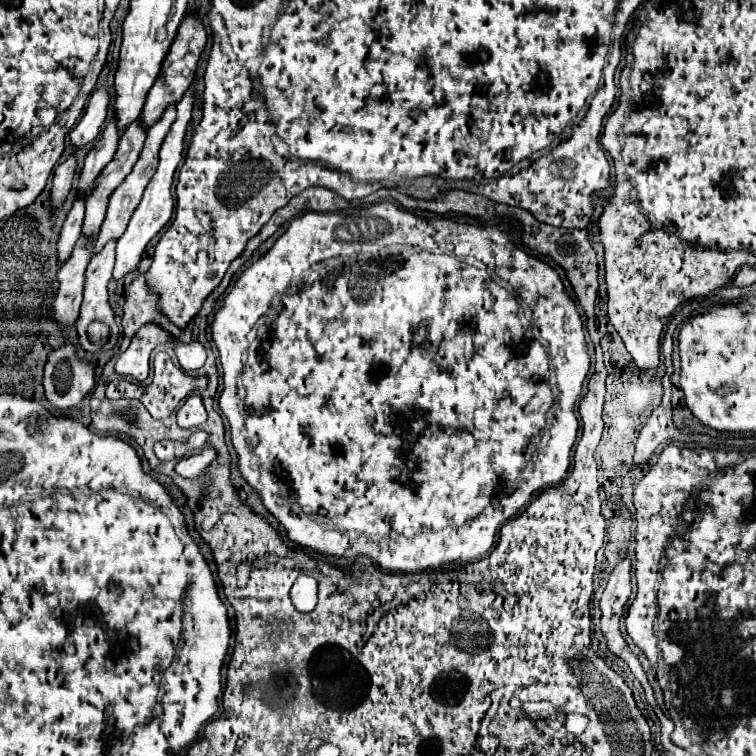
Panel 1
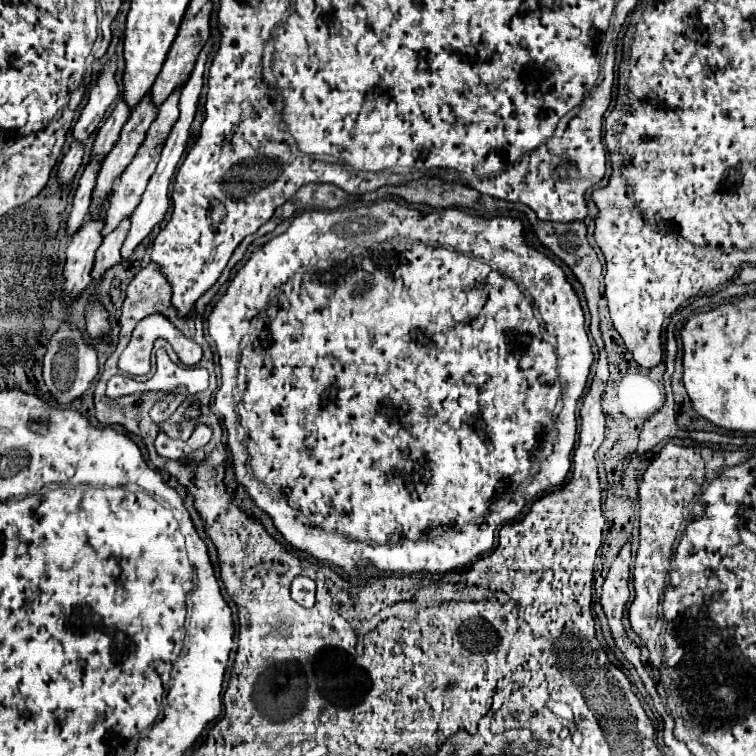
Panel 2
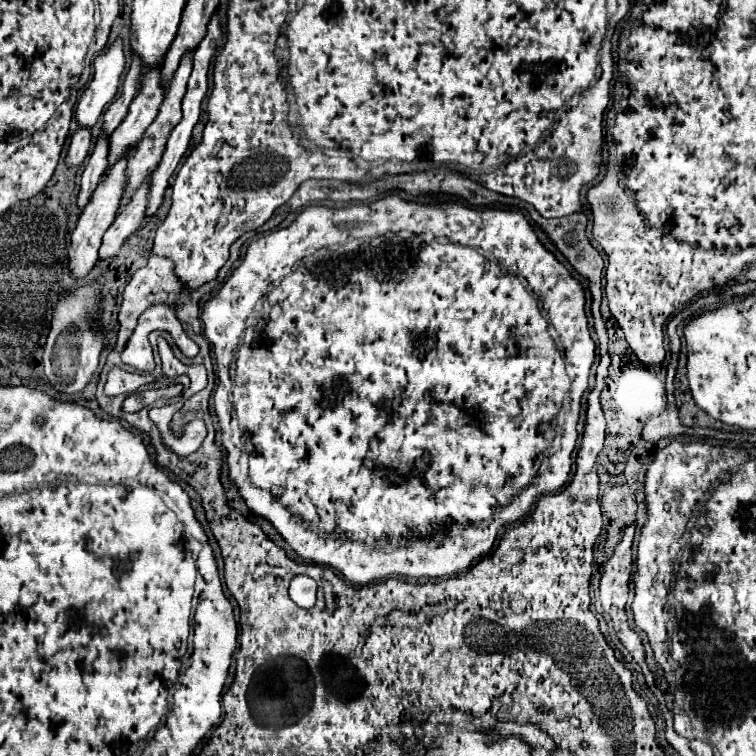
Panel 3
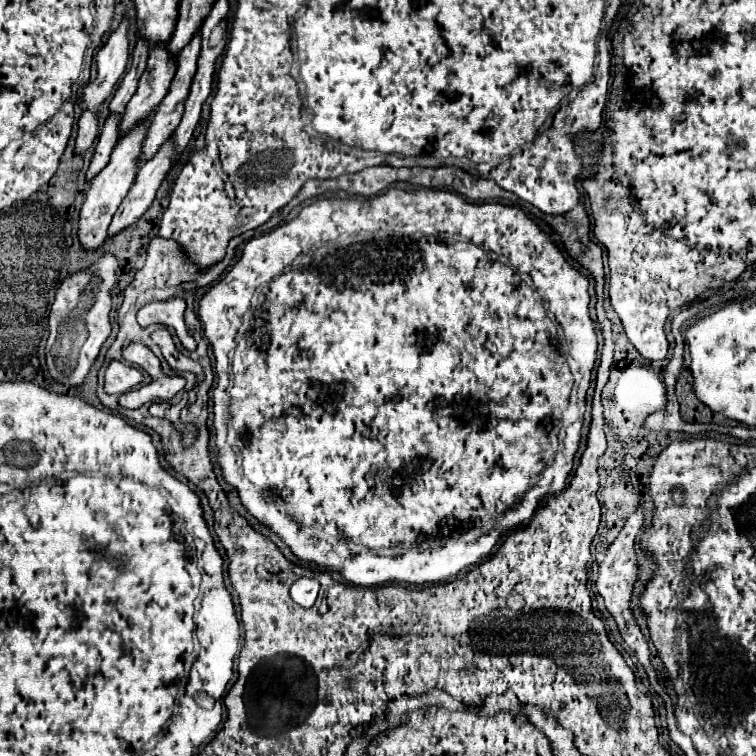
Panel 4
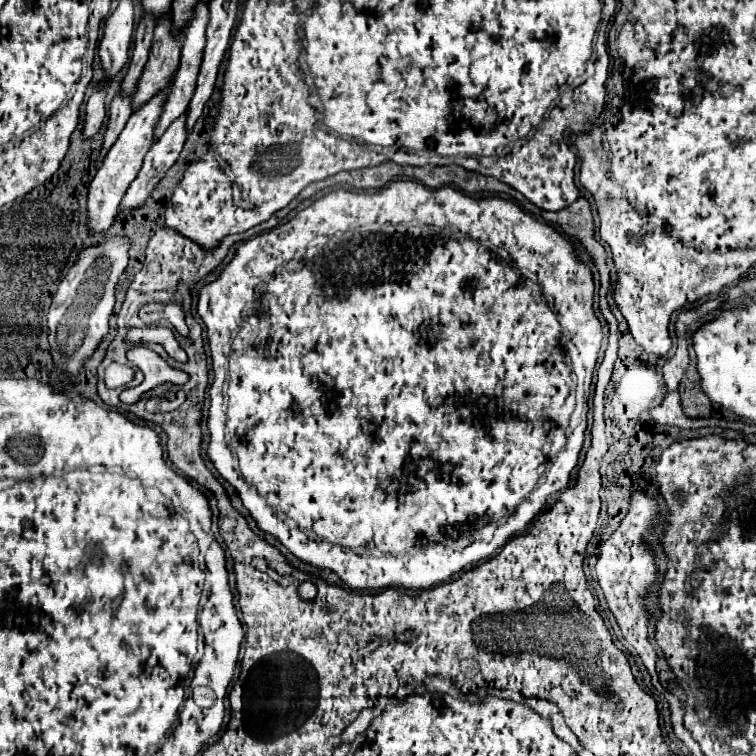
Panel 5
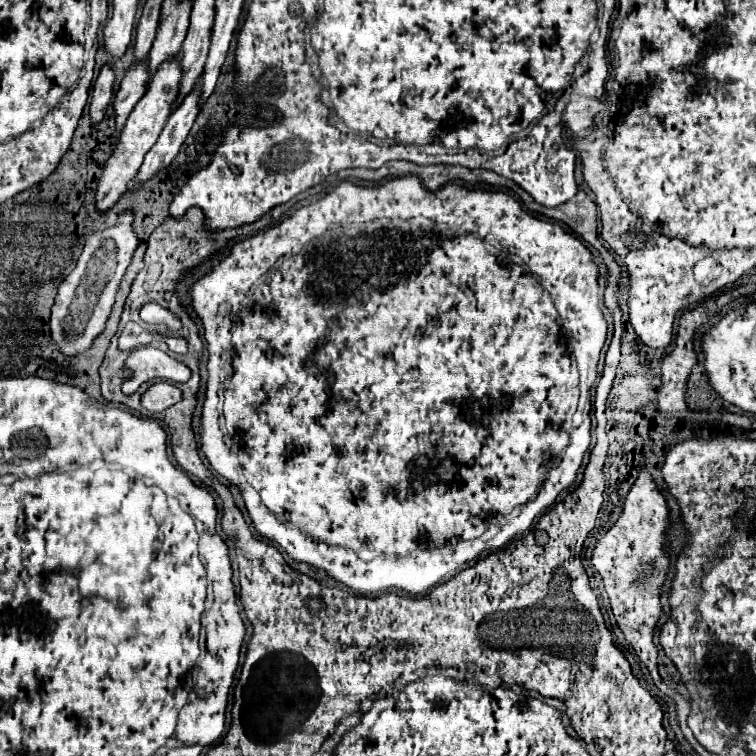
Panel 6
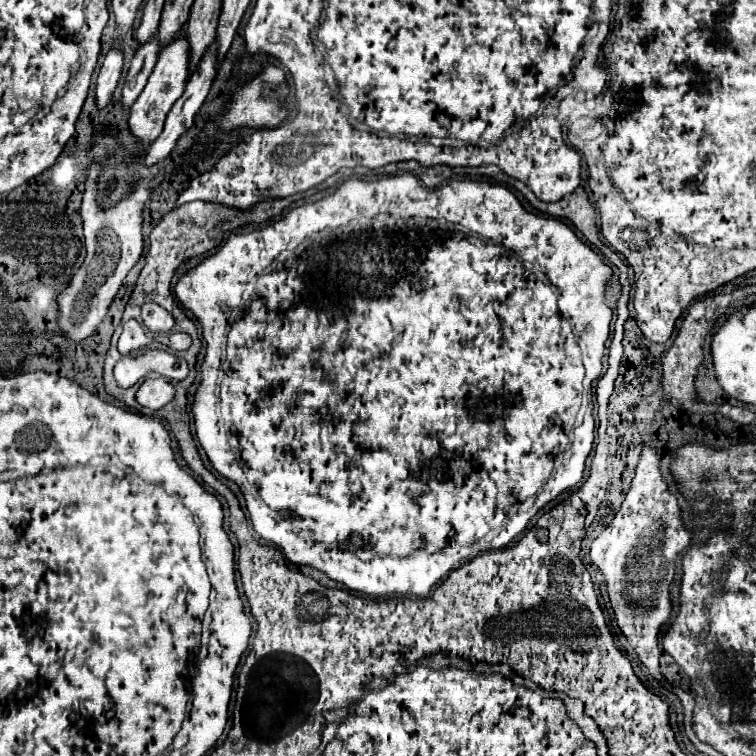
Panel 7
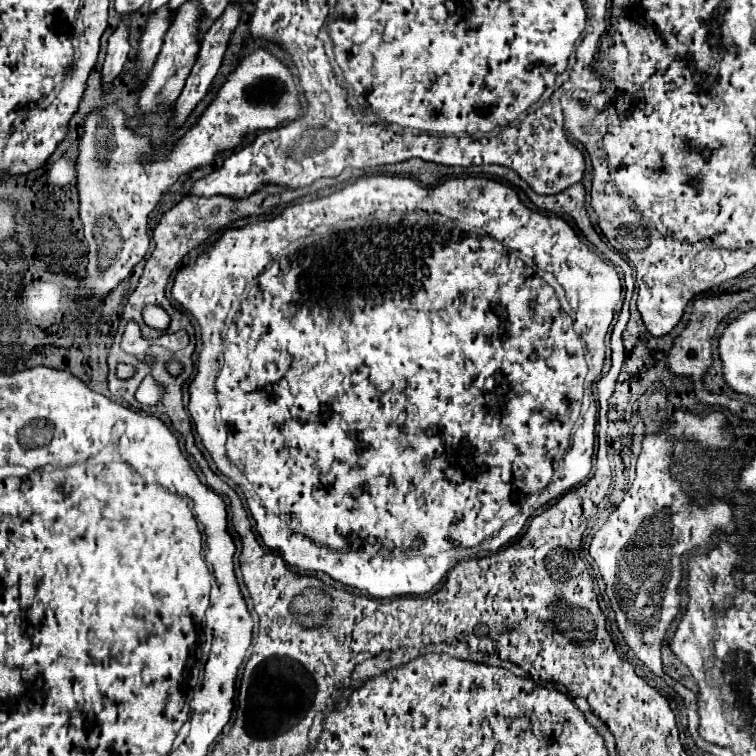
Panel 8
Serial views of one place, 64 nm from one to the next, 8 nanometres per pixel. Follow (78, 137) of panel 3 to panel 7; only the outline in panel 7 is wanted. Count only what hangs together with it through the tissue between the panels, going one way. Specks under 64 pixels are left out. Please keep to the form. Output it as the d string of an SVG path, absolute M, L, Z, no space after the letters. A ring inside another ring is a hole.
M114 48L112 52L108 52L108 56L100 68L100 74L96 78L96 110L104 110L108 106L108 102L112 100L114 88L118 84L120 72L122 72L122 64L124 64L124 58L122 58L120 50Z

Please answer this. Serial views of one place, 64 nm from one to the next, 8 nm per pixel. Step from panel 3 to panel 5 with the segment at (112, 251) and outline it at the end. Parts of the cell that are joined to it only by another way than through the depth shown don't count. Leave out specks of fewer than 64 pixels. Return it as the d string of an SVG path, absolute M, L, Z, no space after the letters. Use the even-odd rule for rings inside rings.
M186 114L180 120L172 122L168 132L164 132L164 136L148 150L142 170L138 172L136 180L130 184L118 210L140 208L148 200L152 190L158 186L158 182L164 178L168 168L178 160L184 140L188 136L188 132L184 128L184 120L186 120Z

